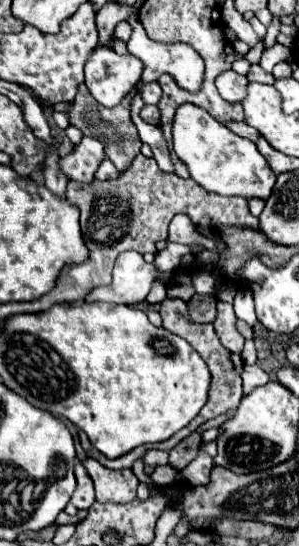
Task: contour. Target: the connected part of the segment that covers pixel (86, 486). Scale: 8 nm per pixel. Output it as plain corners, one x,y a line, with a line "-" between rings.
77,463
75,465
75,477
77,477
77,489
71,497
71,503
77,507
77,509
89,509
93,503
95,503
95,493
93,493
93,481
87,473
87,469

